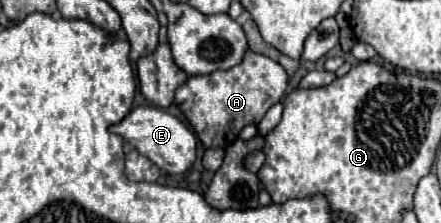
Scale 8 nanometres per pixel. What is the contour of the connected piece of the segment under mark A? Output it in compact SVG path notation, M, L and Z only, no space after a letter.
M247 50L243 62L229 70L207 76L191 76L175 94L175 104L183 110L205 148L231 144L245 124L257 124L263 114L281 100L287 88L285 70L267 56Z

